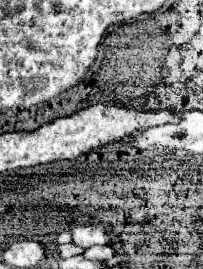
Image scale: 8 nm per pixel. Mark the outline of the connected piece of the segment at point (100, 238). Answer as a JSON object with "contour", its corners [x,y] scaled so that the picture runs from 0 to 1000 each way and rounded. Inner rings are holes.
{"contour":[[[384,836],[355,851],[365,866],[365,903],[433,926],[453,911],[542,911],[552,888],[532,881],[532,866],[493,844],[443,844],[443,836]]]}

